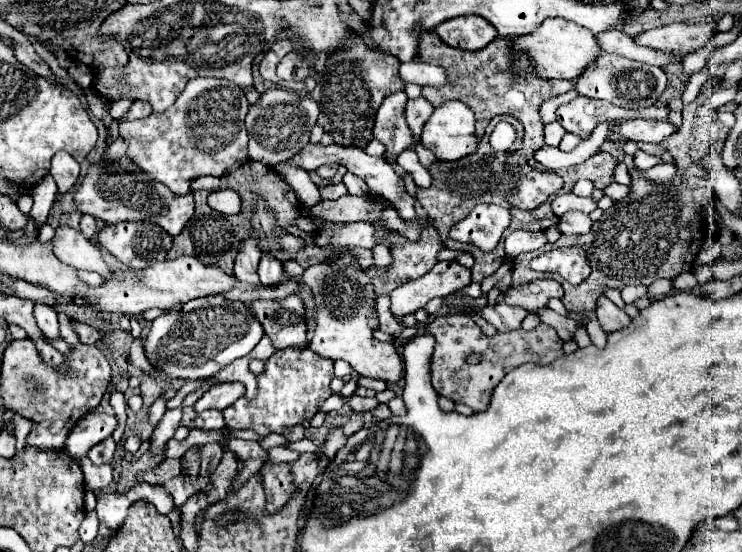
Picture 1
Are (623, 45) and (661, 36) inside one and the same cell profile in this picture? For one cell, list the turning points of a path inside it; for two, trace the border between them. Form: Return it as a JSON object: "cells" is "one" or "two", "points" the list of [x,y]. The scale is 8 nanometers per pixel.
{"cells":"two","points":[[634,38],[634,41],[638,45],[641,45],[642,47],[649,47],[650,49],[655,49],[656,51],[666,52],[672,55],[683,56]]}

